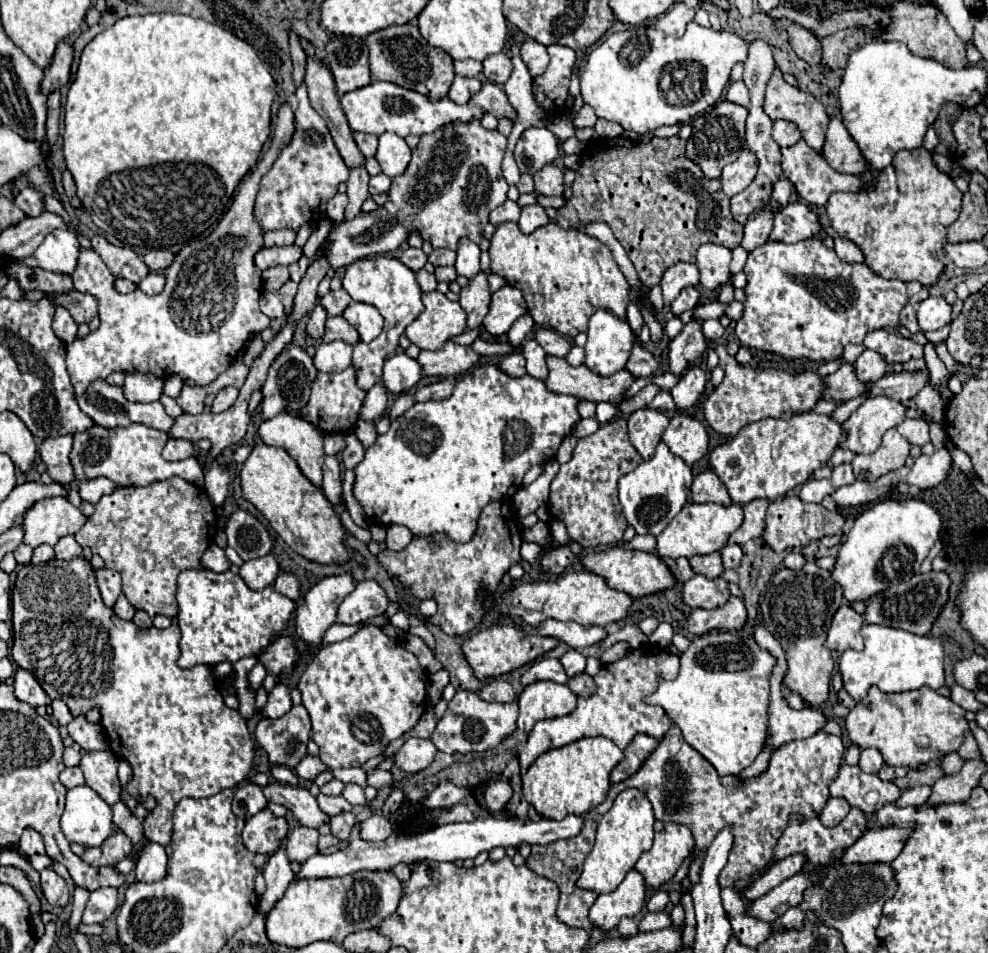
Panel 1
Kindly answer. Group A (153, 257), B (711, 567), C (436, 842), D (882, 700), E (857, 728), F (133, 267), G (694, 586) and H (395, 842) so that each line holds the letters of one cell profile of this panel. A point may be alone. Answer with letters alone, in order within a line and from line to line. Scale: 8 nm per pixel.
A
B
C H
D E
F
G

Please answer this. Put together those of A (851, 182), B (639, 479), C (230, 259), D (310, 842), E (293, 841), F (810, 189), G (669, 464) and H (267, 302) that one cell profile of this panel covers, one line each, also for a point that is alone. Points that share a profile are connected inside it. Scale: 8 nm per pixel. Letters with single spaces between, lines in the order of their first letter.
A F
B G
C
D E
H

